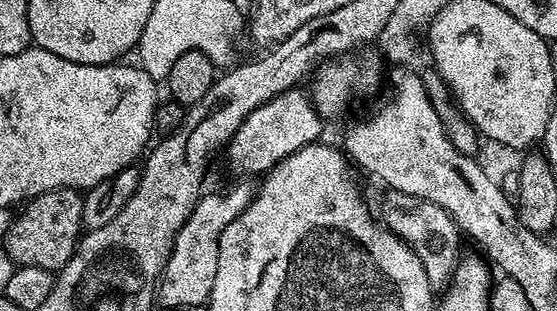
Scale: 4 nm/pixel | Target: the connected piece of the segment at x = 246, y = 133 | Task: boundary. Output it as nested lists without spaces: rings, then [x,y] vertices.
[[[294,88],[267,100],[267,104],[259,104],[243,124],[235,132],[235,136],[227,144],[229,150],[229,166],[237,176],[264,176],[278,166],[283,159],[299,152],[299,148],[314,145],[321,134],[323,118],[313,106],[310,95],[301,88]]]

